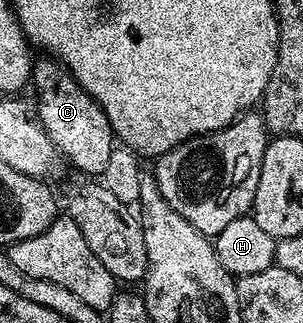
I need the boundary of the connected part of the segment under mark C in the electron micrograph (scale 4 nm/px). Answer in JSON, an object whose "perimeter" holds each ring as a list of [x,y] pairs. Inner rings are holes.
{"perimeter":[[[41,56],[34,61],[31,86],[32,89],[37,89],[36,121],[44,128],[45,135],[53,141],[53,146],[57,149],[58,155],[64,161],[66,158],[75,169],[89,174],[85,176],[101,175],[103,168],[107,168],[107,159],[110,158],[111,152],[115,148],[115,135],[107,120],[107,112],[78,84],[75,76],[69,73],[57,58]]]}

